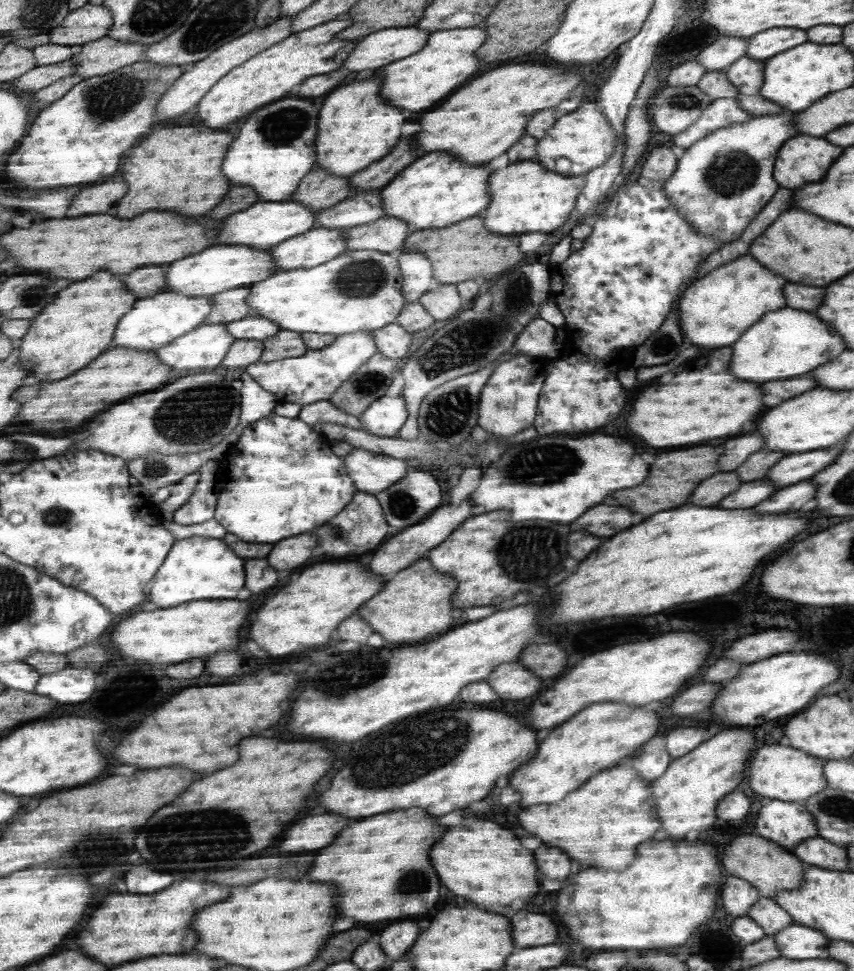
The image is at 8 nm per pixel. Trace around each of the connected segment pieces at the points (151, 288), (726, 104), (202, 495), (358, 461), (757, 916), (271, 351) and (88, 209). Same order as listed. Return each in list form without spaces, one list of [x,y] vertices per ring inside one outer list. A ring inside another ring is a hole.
[[[160,266],[138,268],[130,272],[128,276],[124,276],[122,280],[126,280],[125,288],[138,299],[150,298],[163,292],[164,283],[166,283],[164,282],[164,268]]]
[[[737,97],[718,98],[708,104],[692,126],[674,135],[674,148],[678,152],[684,151],[684,148],[693,147],[696,142],[700,142],[714,131],[750,119],[750,112],[742,108]]]
[[[210,459],[200,468],[200,480],[194,494],[186,504],[176,510],[173,522],[178,524],[202,524],[214,517],[216,510],[216,471],[219,461]]]
[[[354,447],[345,457],[345,466],[353,478],[357,491],[376,495],[394,483],[401,482],[409,472],[404,460],[394,460],[382,453]]]
[[[761,896],[759,902],[750,910],[750,916],[758,926],[764,928],[766,934],[776,934],[778,930],[790,926],[788,912],[774,898]]]
[[[280,330],[276,336],[264,342],[264,352],[260,355],[259,362],[284,360],[290,356],[302,356],[308,350],[306,342],[298,332]]]
[[[104,182],[98,186],[88,186],[82,188],[68,212],[66,218],[74,218],[74,216],[90,216],[90,214],[104,214],[108,208],[116,206],[116,202],[126,194],[126,184],[124,182]]]

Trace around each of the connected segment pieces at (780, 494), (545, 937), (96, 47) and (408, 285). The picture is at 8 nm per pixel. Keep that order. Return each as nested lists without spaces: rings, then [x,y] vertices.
[[[798,482],[792,488],[780,488],[776,490],[770,498],[766,498],[766,502],[760,502],[756,508],[758,512],[766,512],[766,514],[788,514],[790,510],[800,510],[806,500],[814,498],[814,484],[812,482]]]
[[[518,912],[510,920],[514,920],[514,940],[518,940],[518,948],[530,946],[546,946],[558,938],[558,926],[544,914],[534,912]]]
[[[108,36],[93,43],[84,44],[80,48],[75,48],[74,54],[71,56],[74,64],[76,64],[74,65],[73,75],[82,79],[90,79],[111,74],[119,71],[122,67],[128,67],[132,63],[140,63],[142,60],[145,60],[146,48],[146,45],[113,40]]]
[[[410,250],[402,252],[398,257],[401,268],[404,296],[407,304],[418,301],[424,294],[434,288],[433,262],[428,260],[422,252]]]

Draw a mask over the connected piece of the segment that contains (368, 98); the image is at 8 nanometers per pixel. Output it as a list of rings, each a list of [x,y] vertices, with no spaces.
[[[362,80],[351,82],[326,95],[322,104],[322,132],[318,132],[318,166],[326,168],[334,176],[352,176],[370,164],[382,160],[393,152],[402,136],[402,124],[406,118],[402,112],[386,104],[380,96],[380,82]]]

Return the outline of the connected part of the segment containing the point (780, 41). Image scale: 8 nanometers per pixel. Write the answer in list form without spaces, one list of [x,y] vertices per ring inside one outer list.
[[[770,28],[750,38],[750,58],[766,60],[774,54],[780,54],[788,48],[800,46],[806,42],[806,32],[796,28]]]

